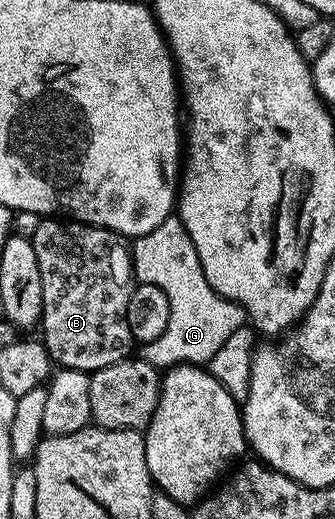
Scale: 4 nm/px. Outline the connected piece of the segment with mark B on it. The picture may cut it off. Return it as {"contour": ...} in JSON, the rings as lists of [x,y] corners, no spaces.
{"contour":[[[44,218],[30,239],[34,254],[38,254],[38,270],[42,273],[42,314],[38,328],[44,331],[42,343],[53,365],[91,374],[114,362],[129,359],[134,352],[134,341],[126,310],[130,306],[134,273],[132,253],[125,237],[93,224],[69,222],[64,218]]]}

